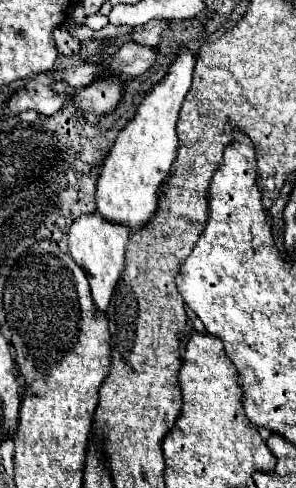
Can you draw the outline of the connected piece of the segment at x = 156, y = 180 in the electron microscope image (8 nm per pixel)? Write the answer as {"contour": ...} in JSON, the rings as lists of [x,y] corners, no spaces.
{"contour":[[[183,50],[169,68],[169,74],[145,96],[135,118],[119,132],[109,156],[103,162],[95,194],[97,212],[107,222],[123,224],[129,230],[139,230],[155,216],[159,208],[159,190],[177,158],[179,138],[175,126],[183,100],[191,88],[193,66],[195,56]]]}

